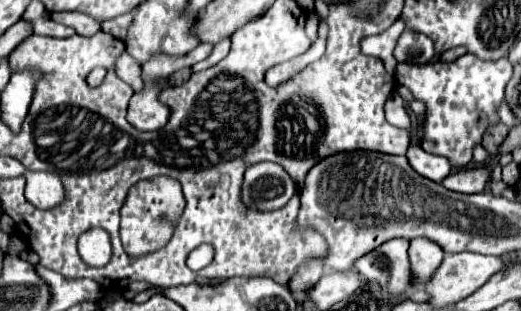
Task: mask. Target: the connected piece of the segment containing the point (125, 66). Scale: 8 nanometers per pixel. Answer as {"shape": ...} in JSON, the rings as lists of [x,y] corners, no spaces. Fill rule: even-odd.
{"shape":[[[123,53],[117,61],[115,61],[115,73],[133,87],[133,91],[143,89],[143,81],[141,81],[141,67],[139,63],[135,63],[135,59],[129,53]]]}

